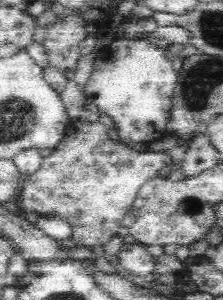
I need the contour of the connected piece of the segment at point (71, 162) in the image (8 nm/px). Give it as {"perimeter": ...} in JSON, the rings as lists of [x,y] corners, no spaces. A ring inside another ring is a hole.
{"perimeter":[[[86,110],[76,122],[72,122],[66,130],[66,134],[62,136],[60,144],[54,148],[54,154],[44,158],[42,166],[38,172],[34,172],[32,176],[28,176],[28,180],[24,182],[24,188],[20,192],[18,204],[22,212],[36,212],[36,214],[46,214],[46,216],[60,216],[70,220],[70,224],[74,226],[74,242],[78,246],[104,246],[108,244],[114,236],[118,236],[120,232],[120,218],[124,216],[124,212],[128,208],[132,208],[140,188],[154,180],[160,178],[162,168],[170,166],[174,162],[174,158],[170,158],[168,152],[154,152],[154,150],[134,150],[128,144],[118,144],[114,140],[110,140],[106,126],[98,122],[98,116],[92,114],[90,110]]]}

